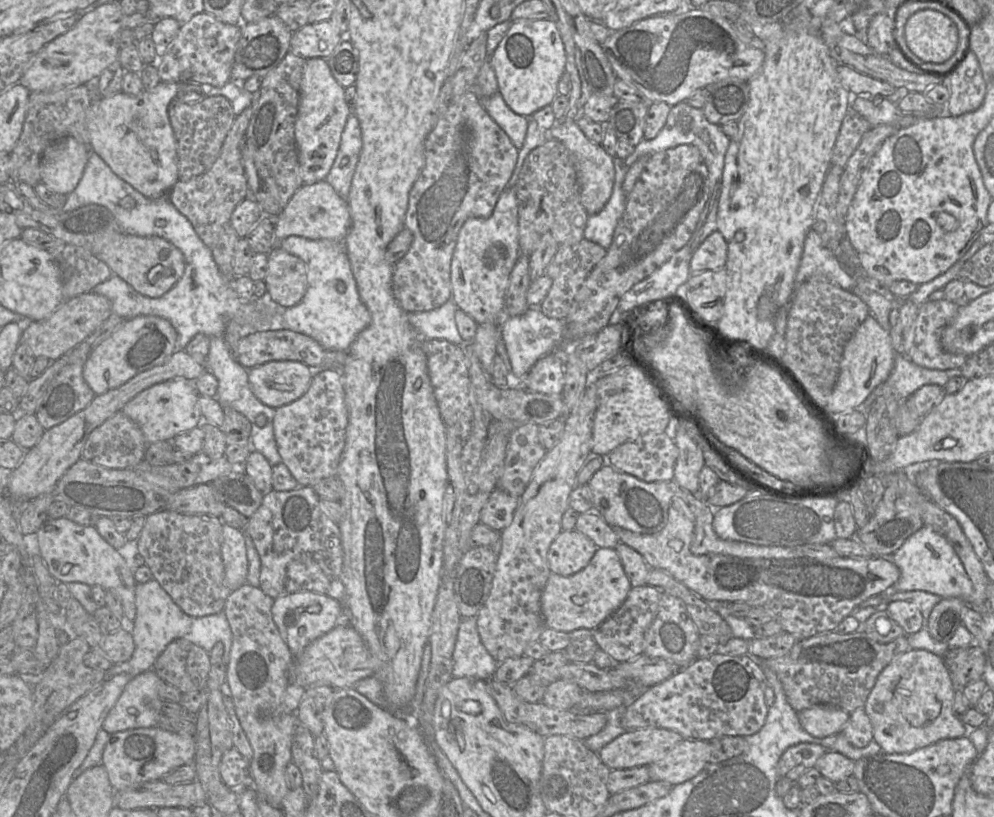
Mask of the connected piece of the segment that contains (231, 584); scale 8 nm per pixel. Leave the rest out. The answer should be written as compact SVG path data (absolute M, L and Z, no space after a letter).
M227 524L222 525L221 556L225 571L225 584L234 591L246 582L248 559L245 533Z

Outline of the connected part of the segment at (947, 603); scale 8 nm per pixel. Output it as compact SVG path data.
M942 598L932 609L927 629L931 637L939 642L948 642L962 624L962 610L968 605L960 598Z

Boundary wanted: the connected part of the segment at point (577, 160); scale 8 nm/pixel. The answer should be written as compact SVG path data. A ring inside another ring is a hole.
M574 120L557 121L548 131L549 138L560 141L569 151L580 189L580 202L588 215L598 213L608 202L615 181L614 158L601 144L589 140Z

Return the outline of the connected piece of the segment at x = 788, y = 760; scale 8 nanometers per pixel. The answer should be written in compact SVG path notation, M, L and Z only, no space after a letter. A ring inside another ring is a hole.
M800 743L787 748L777 764L779 778L796 782L807 770L814 768L817 760L828 750L815 743Z

